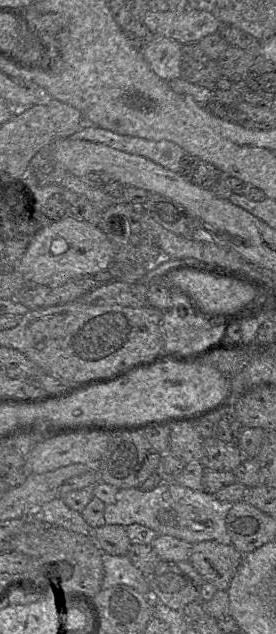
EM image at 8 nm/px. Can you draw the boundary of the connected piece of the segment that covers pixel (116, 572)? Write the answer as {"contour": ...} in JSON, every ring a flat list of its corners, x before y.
{"contour":[[102,552,102,563,104,567,104,579,102,581,102,589,107,589,115,585,127,585,138,591,143,596,150,599,153,603,153,617,154,617,154,597,151,595,151,590,147,584,145,576,137,569,127,555,111,555]]}

